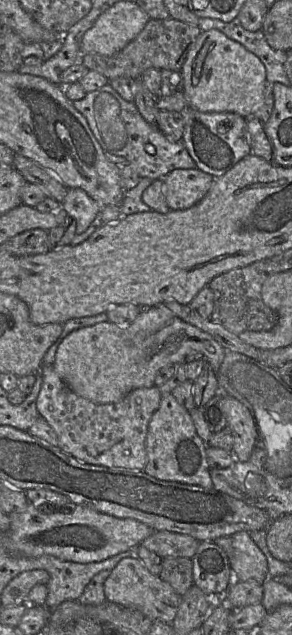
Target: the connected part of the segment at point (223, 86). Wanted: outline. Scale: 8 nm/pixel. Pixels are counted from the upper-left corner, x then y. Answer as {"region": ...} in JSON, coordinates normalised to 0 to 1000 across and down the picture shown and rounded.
{"region":[[[743,46],[688,50],[644,80],[616,113],[640,167],[688,176],[798,176],[832,184],[866,183],[863,176],[904,156],[914,134],[904,101],[832,71]]]}

